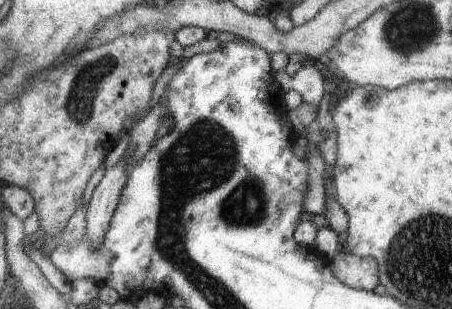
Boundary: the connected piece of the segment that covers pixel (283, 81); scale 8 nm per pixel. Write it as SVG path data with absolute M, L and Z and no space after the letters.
M308 61L294 76L287 75L285 71L276 71L274 76L275 83L284 93L289 90L296 90L301 94L303 102L316 107L318 112L320 100L324 94L325 78L327 77L320 65Z

